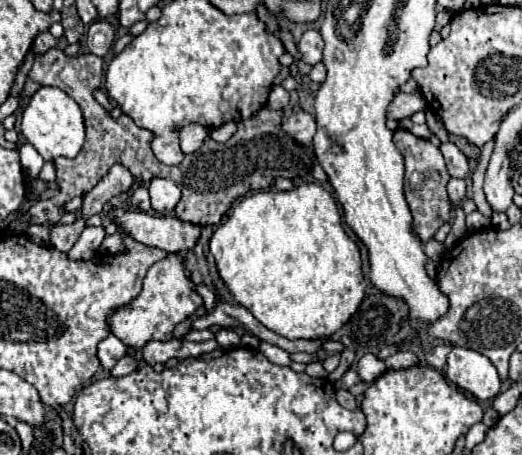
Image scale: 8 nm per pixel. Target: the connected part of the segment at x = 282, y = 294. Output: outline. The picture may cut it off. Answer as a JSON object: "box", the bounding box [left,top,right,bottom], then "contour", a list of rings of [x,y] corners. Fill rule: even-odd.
{"box":[210,183,366,339],"contour":[[[316,183],[292,191],[262,191],[244,197],[212,239],[210,253],[234,301],[244,305],[264,327],[286,339],[322,339],[334,335],[360,307],[366,291],[360,251],[346,235],[334,197]]]}

